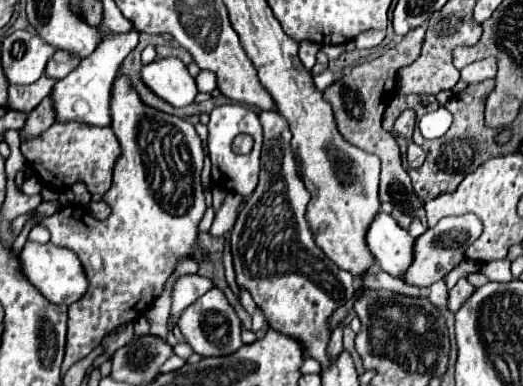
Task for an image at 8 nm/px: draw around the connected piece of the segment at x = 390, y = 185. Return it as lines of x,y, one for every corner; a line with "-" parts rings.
421,25
413,31
409,31
395,47
387,49
381,57
367,61
363,65
355,65
351,71
343,73
335,83
331,83
323,91
323,99
333,107
335,123
339,133
355,147
373,153
381,159
381,185
379,185
379,201
393,203
393,207
401,211
411,211
417,207
423,207
423,201
419,201
413,193
411,179
401,167
401,155
399,155
399,145
393,139
391,133
383,131
381,119
385,113
385,107
389,99
395,97
395,79
397,79
397,69
413,63
421,51
421,41
425,35
427,25

